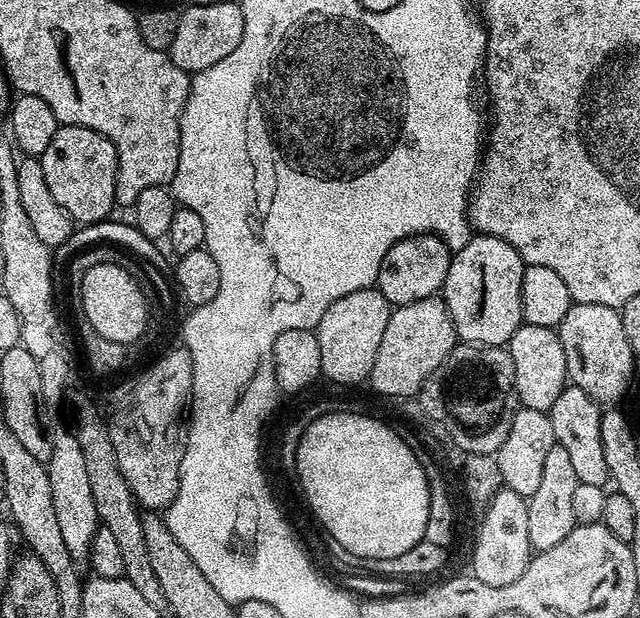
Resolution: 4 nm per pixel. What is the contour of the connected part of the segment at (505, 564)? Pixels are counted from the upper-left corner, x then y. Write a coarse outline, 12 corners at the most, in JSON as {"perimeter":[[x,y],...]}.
{"perimeter":[[499,489],[483,510],[471,573],[506,586],[531,557],[526,498]]}

